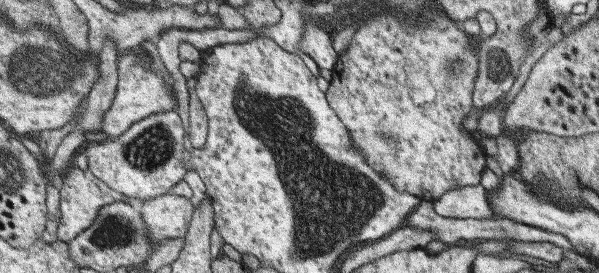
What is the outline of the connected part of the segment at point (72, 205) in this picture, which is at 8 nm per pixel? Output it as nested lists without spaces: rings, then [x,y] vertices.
[[[78,166],[72,168],[68,175],[64,176],[64,183],[61,188],[62,193],[62,224],[59,229],[59,240],[61,244],[66,242],[74,242],[87,229],[99,220],[101,210],[104,207],[113,205],[117,202],[126,202],[134,205],[136,208],[142,209],[144,202],[134,197],[128,197],[124,193],[115,191],[108,186],[103,179],[98,178],[92,170],[80,169]]]

